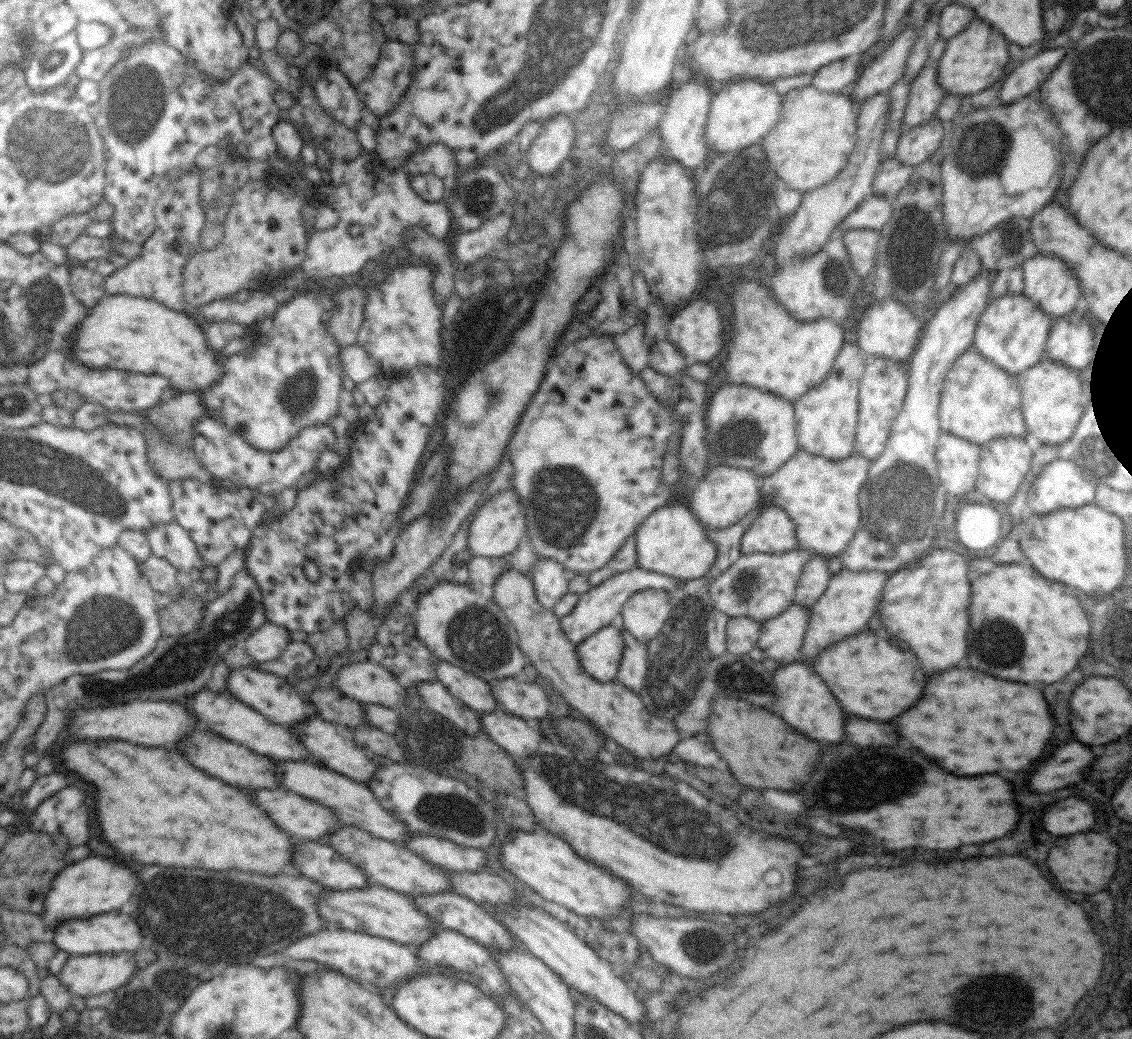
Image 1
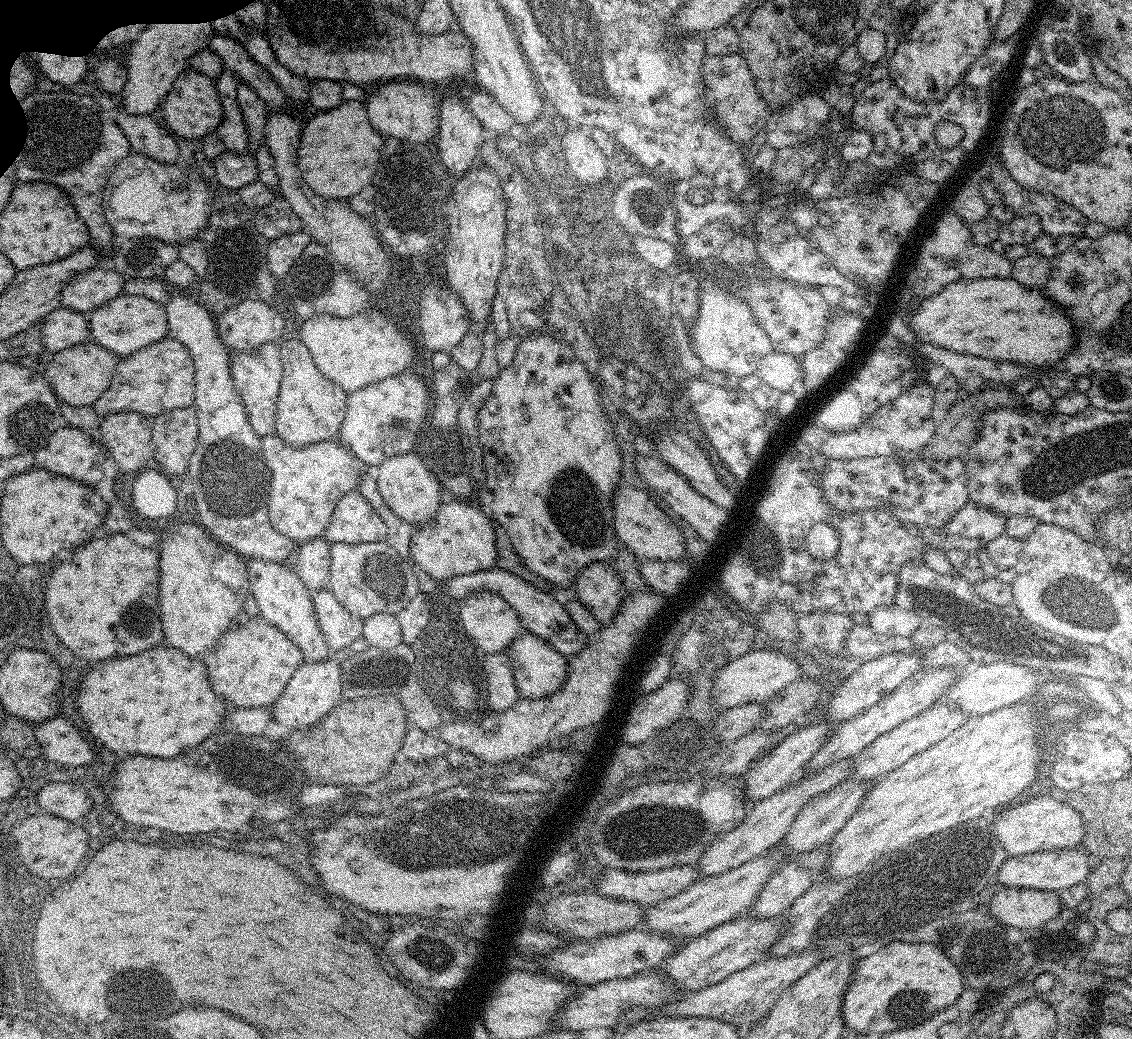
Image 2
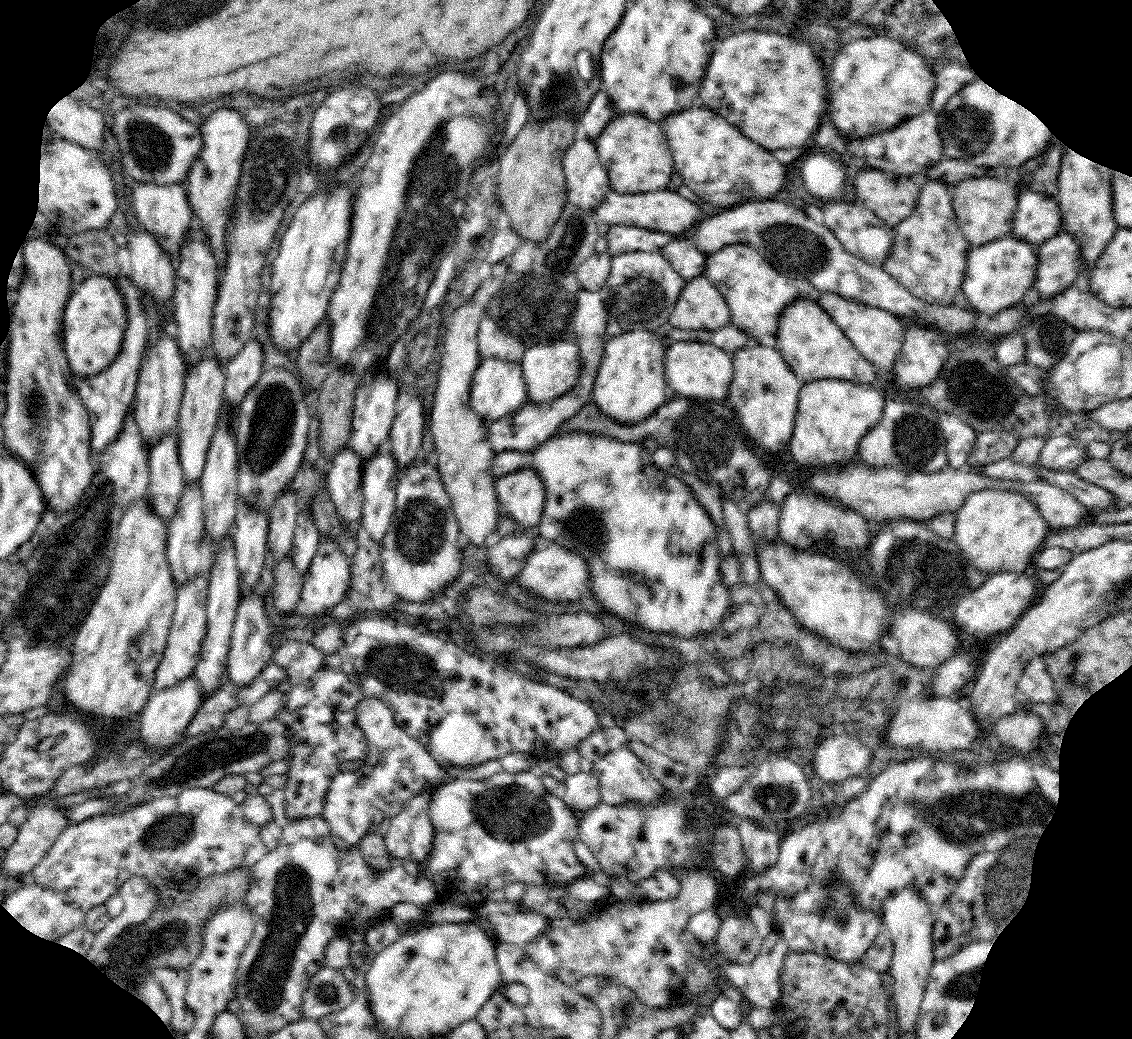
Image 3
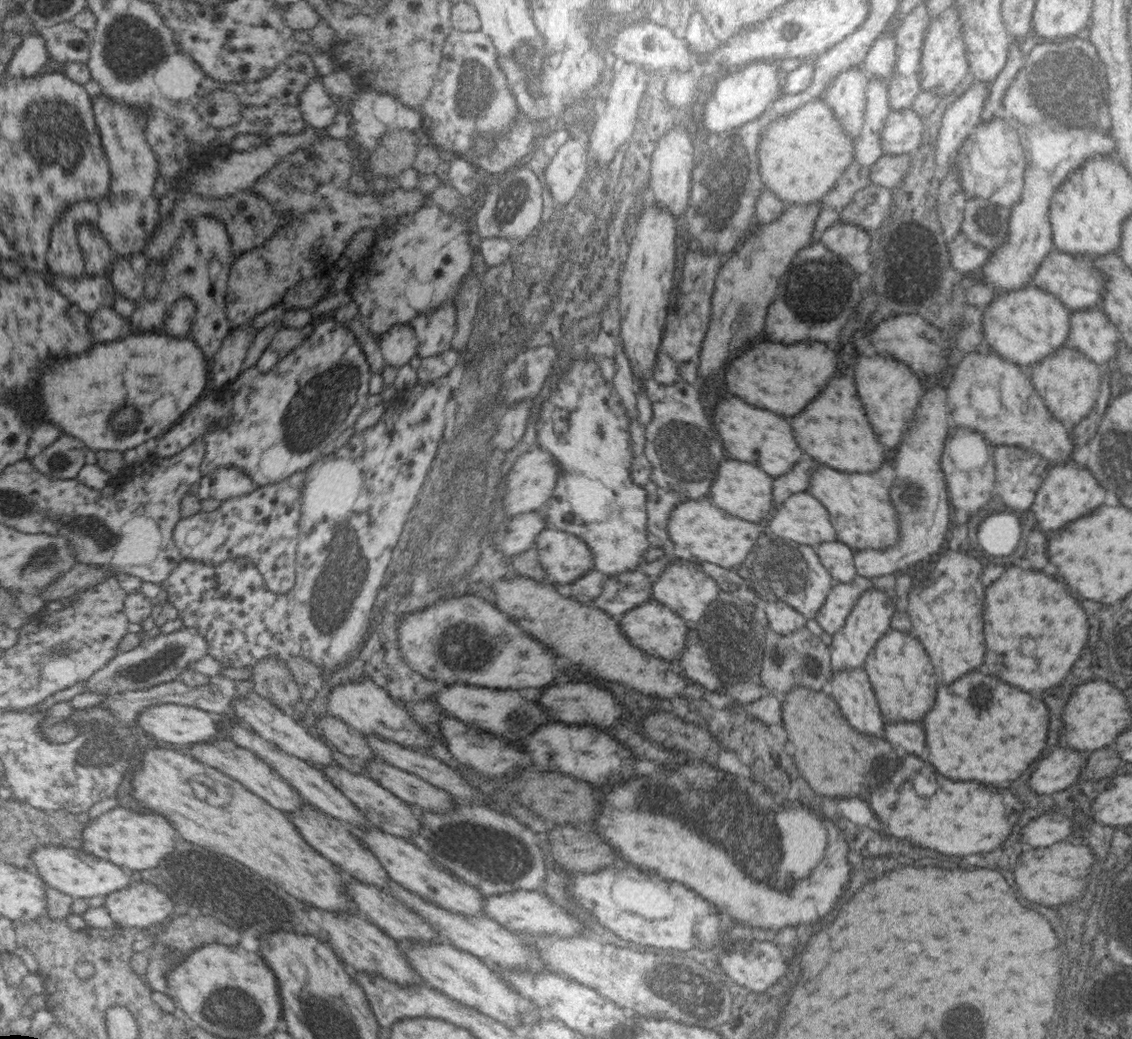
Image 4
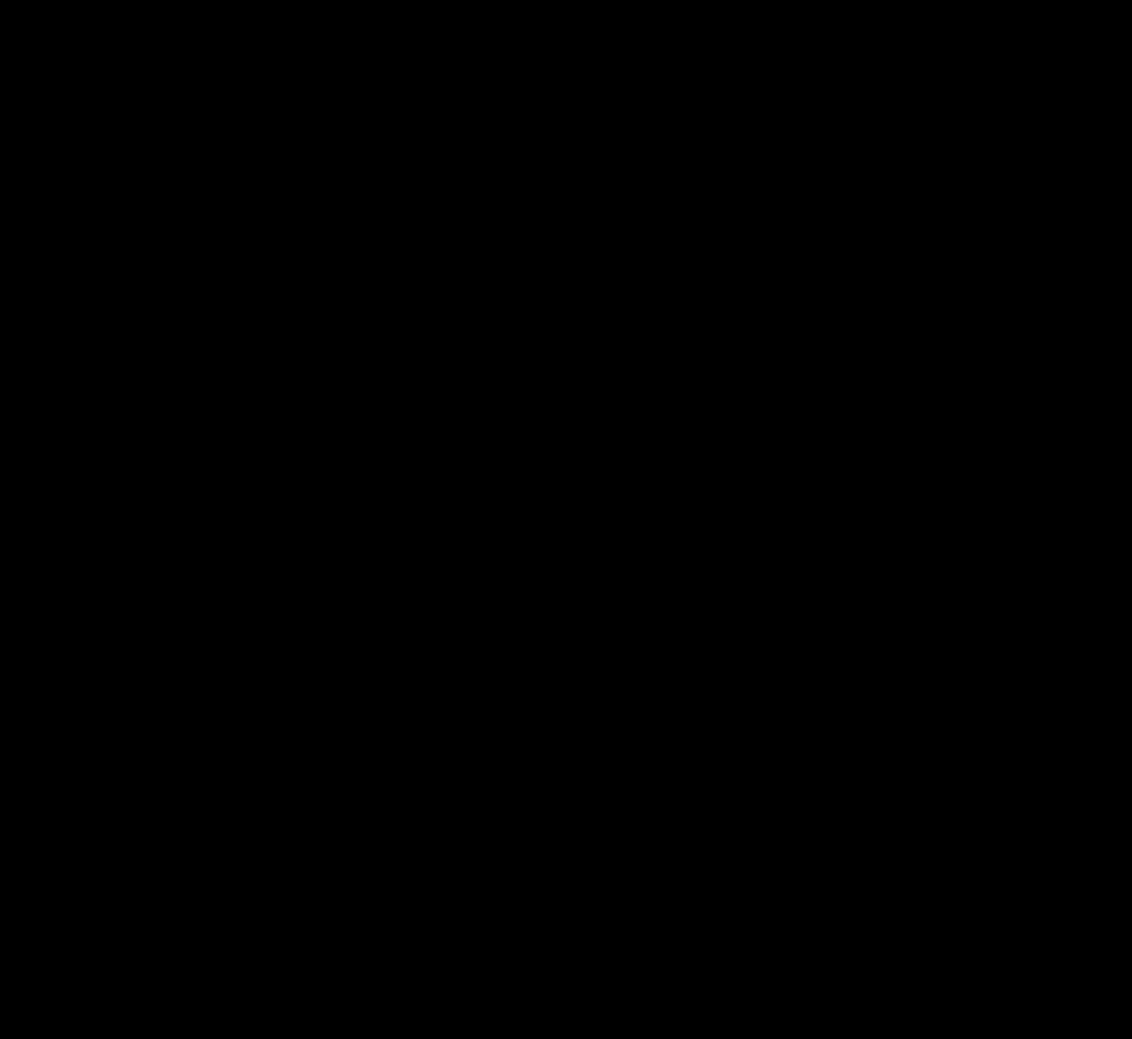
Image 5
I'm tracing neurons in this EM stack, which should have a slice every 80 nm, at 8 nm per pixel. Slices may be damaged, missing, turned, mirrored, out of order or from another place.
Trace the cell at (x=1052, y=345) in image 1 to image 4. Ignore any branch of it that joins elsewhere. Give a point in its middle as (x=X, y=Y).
(x=1095, y=334)

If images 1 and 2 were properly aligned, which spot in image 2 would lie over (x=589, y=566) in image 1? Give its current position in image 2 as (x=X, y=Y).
(x=554, y=571)

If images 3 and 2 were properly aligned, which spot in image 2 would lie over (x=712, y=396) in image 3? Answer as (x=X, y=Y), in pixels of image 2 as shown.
(x=416, y=465)

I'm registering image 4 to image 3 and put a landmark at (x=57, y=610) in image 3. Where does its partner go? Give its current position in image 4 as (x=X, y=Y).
(x=196, y=871)

